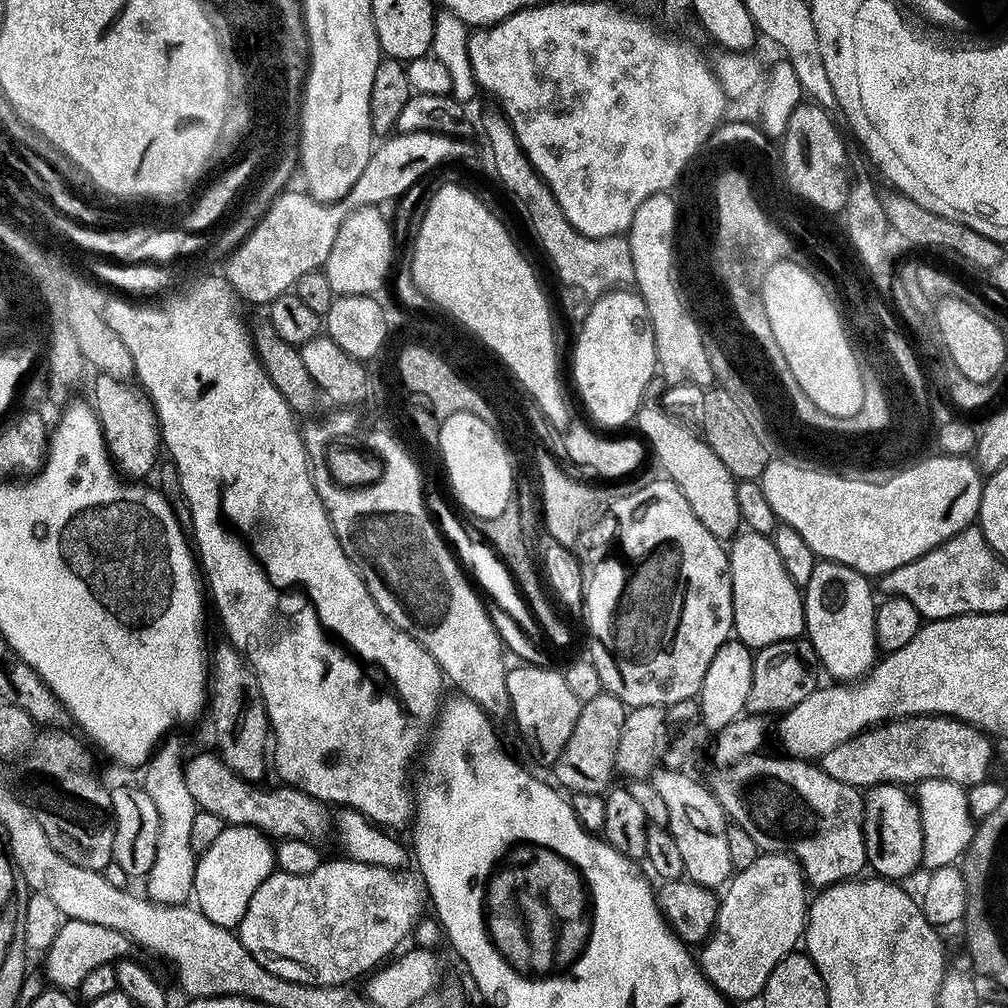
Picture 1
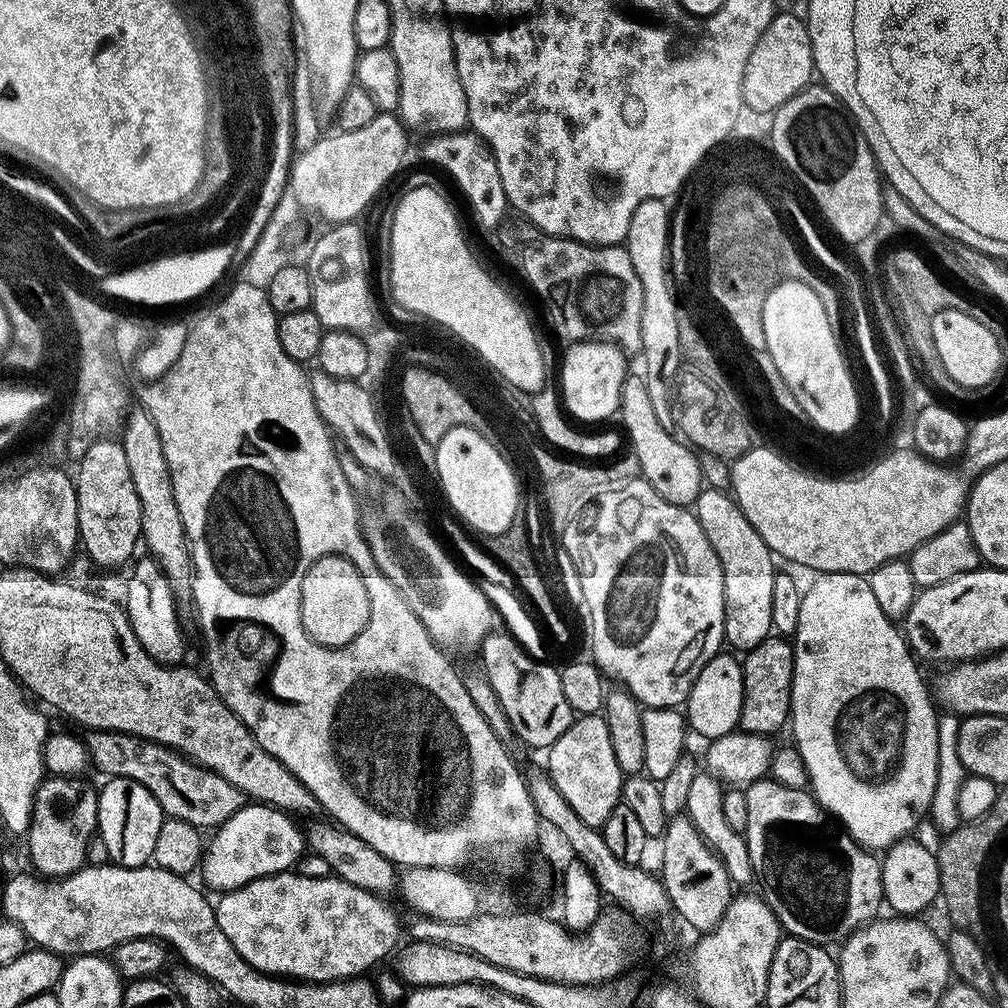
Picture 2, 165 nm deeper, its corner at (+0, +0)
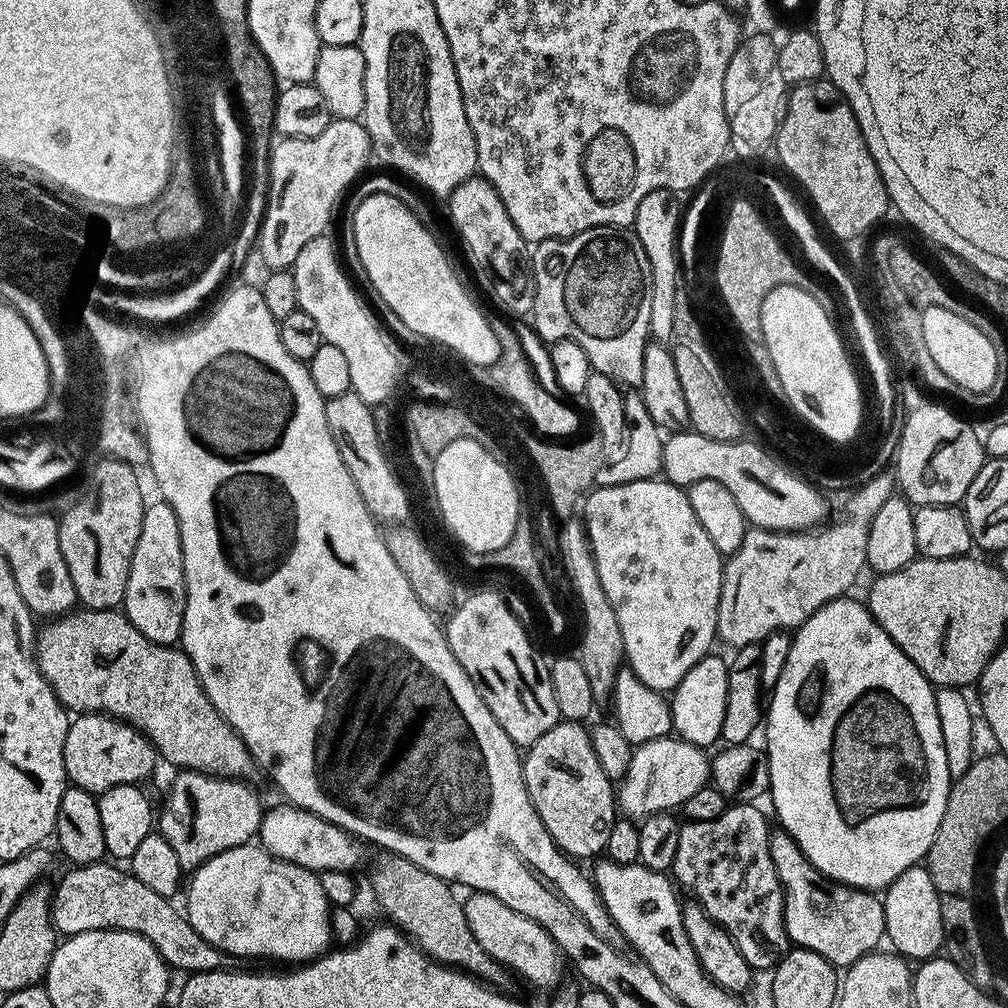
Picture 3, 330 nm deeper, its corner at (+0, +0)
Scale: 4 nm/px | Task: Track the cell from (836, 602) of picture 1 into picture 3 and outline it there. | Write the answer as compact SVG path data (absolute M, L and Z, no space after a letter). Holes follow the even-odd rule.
M841 598L830 601L828 604L822 605L817 612L800 627L795 629L794 639L790 646L790 655L786 658L786 666L782 666L782 674L778 678L778 682L770 689L772 701L766 704L766 723L762 728L762 736L768 739L766 743L766 751L768 754L768 765L770 766L770 797L772 796L772 804L776 807L776 816L780 819L779 827L788 835L794 838L794 842L802 850L804 857L817 868L829 880L843 884L846 888L854 888L857 890L872 890L868 888L877 888L883 890L894 882L894 878L898 878L898 874L902 874L907 868L917 867L927 857L930 846L934 842L934 834L938 834L938 826L942 822L942 814L946 814L946 802L948 801L948 792L952 789L954 777L952 771L948 769L946 762L946 746L942 742L942 726L938 722L938 710L936 709L936 694L933 685L929 684L928 679L922 674L922 670L918 670L918 666L914 666L914 662L910 662L910 658L906 658L906 654L893 642L886 634L886 630L882 630L882 626L878 626L878 622L868 612L867 607L863 603L860 604L851 598Z

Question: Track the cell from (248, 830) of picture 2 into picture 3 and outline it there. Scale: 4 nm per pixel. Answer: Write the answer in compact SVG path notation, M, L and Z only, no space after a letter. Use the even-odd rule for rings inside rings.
M287 802L281 804L281 808L270 809L269 807L263 813L263 821L258 833L263 847L268 849L271 856L276 856L279 860L286 862L294 862L317 874L351 873L359 866L364 852L360 849L361 841L352 833L344 831L336 824L331 824L326 818L308 812L304 808L295 807Z

